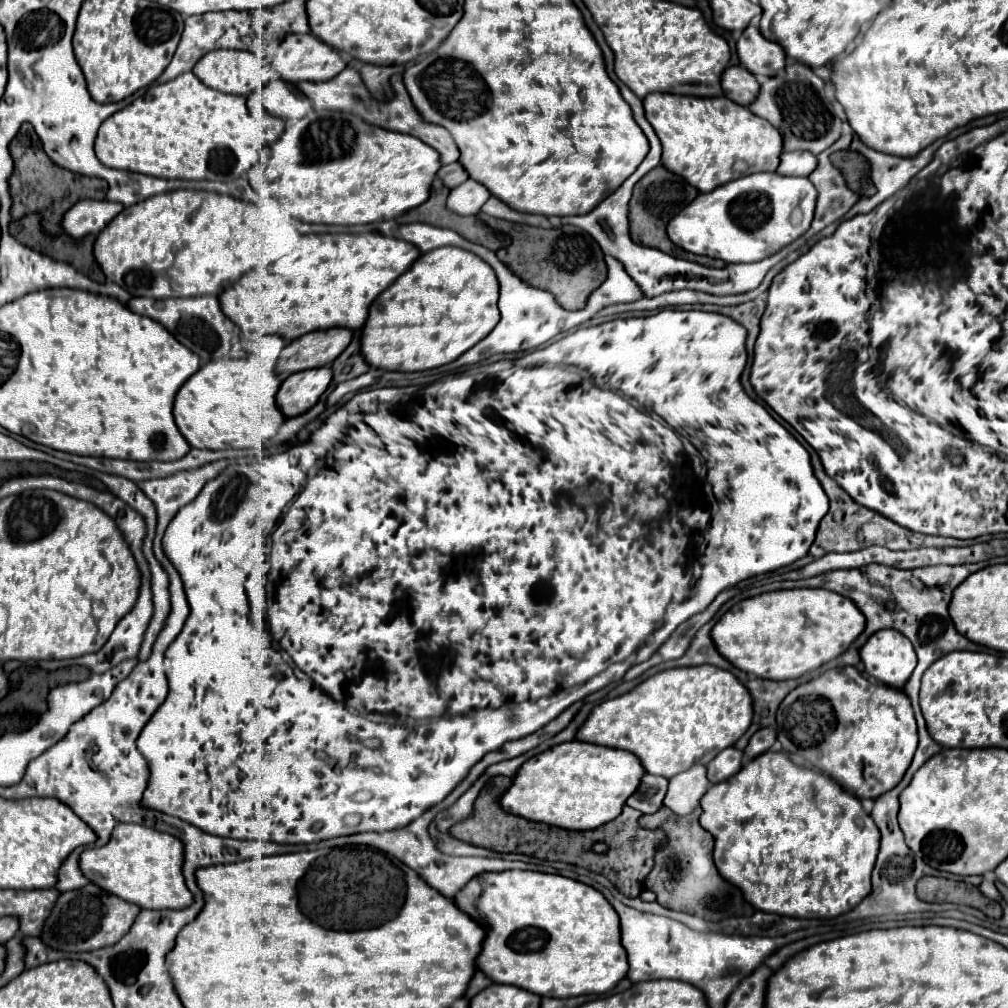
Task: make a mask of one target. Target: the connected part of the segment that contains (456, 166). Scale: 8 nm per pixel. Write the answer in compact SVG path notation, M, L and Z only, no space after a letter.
M459 161L449 163L449 165L443 165L437 175L443 179L443 183L449 189L453 189L453 187L457 187L457 185L461 185L461 183L465 183L469 179L469 175L465 173L465 167Z

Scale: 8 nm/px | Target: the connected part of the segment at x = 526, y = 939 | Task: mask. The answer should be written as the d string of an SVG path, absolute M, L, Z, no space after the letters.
M537 871L481 873L455 895L455 903L471 919L479 921L487 933L483 941L485 947L477 957L477 967L495 983L517 985L541 997L565 999L577 995L605 995L627 977L629 961L621 945L619 915L611 903L589 885Z

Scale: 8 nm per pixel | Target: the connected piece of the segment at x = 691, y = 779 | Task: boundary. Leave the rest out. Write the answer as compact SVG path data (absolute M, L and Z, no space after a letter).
M693 765L691 769L669 779L669 791L665 795L665 805L679 817L687 817L699 807L701 797L709 789L707 769L703 765Z

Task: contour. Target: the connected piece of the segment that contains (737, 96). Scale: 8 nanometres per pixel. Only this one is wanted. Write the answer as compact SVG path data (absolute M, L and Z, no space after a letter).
M727 67L721 77L721 87L725 97L739 105L751 105L757 99L759 83L745 67Z

